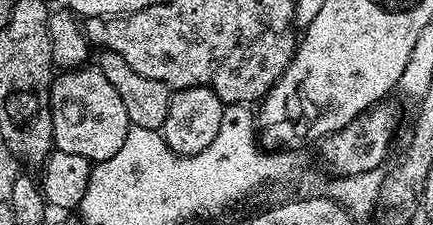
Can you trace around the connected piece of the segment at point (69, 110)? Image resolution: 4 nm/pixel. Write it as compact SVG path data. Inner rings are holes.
M88 69L59 73L50 85L50 107L55 147L84 156L93 164L108 160L108 156L116 156L124 133L124 115L116 88L104 80L98 69Z

